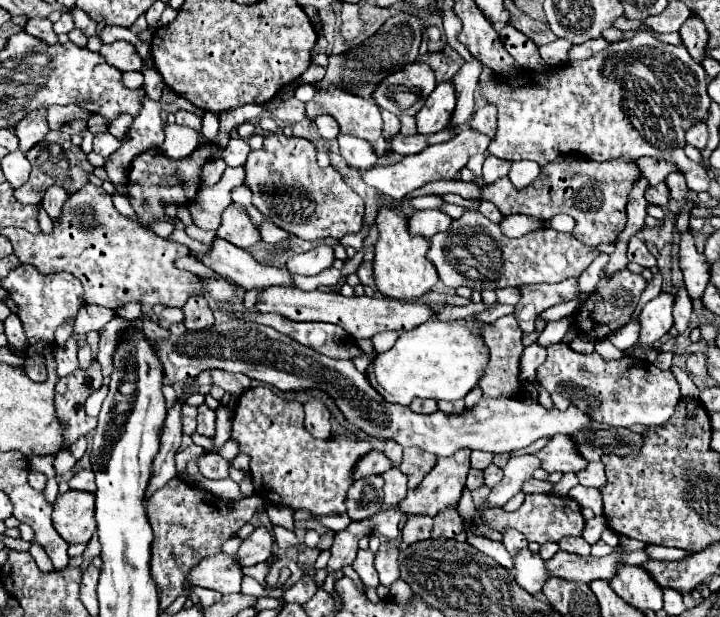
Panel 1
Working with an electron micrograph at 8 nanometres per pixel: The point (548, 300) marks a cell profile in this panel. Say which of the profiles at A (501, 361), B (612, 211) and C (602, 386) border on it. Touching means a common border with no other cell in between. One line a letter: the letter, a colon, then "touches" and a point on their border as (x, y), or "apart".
A: touches (518, 324)
B: apart
C: apart

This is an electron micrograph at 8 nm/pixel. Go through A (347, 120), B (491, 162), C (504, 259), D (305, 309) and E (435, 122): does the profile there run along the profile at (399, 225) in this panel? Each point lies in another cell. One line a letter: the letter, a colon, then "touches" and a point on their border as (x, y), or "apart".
A: apart
B: apart
C: touches (431, 260)
D: touches (394, 298)
E: apart

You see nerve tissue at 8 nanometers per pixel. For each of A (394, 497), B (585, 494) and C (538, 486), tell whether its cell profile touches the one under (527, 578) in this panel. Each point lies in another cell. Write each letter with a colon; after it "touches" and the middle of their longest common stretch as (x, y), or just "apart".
A: apart
B: apart
C: apart

